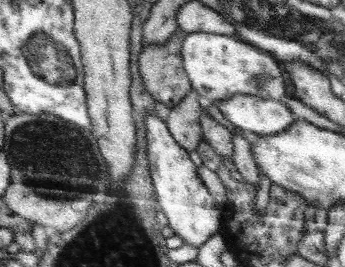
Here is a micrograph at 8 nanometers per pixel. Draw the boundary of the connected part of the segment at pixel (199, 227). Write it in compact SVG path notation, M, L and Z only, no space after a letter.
M156 114L146 118L147 153L153 183L157 191L157 201L161 203L161 210L168 219L169 227L177 236L182 238L184 245L200 247L218 232L220 226L220 210L216 208L214 198L200 182L196 174L194 162L188 158L185 147L180 146L173 137L168 125Z

